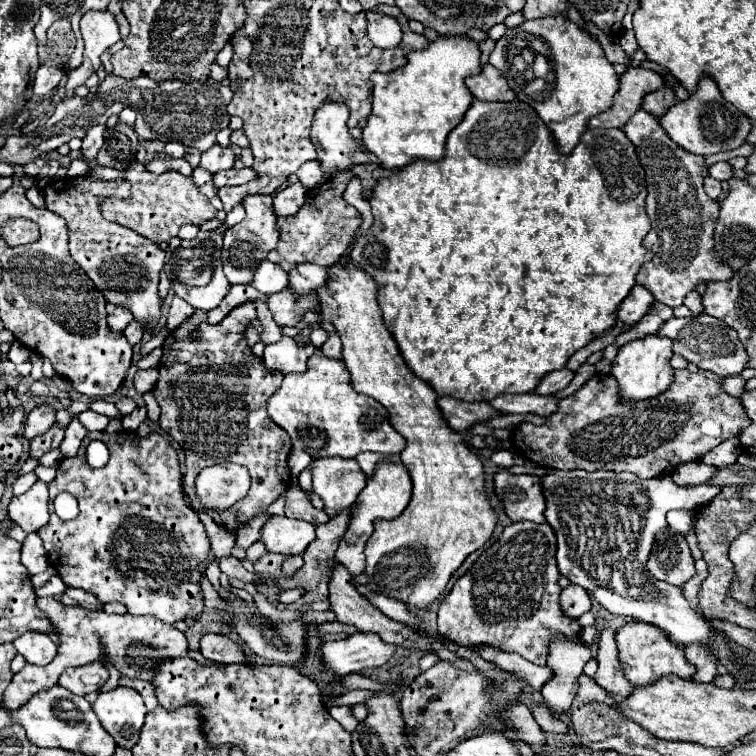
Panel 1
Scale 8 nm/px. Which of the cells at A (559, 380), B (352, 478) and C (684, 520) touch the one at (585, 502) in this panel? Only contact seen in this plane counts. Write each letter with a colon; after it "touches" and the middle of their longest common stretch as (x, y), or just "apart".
A: apart
B: apart
C: touches (673, 509)

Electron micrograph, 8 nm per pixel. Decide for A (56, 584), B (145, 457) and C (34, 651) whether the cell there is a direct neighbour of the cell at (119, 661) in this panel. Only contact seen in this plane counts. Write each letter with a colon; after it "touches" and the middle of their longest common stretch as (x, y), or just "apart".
A: touches (48, 596)
B: touches (153, 616)
C: touches (47, 663)

